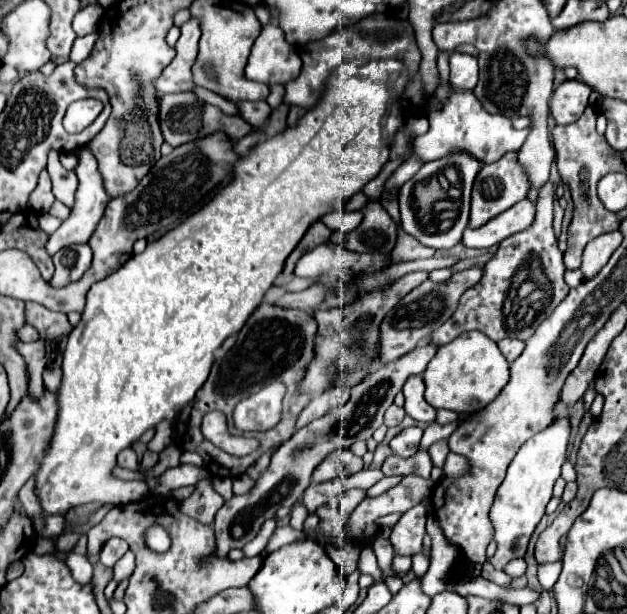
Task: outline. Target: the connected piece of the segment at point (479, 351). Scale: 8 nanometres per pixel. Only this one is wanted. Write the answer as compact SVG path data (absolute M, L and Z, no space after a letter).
M479 330L463 332L455 338L455 342L449 342L447 346L441 346L437 350L427 370L423 372L423 380L427 386L425 400L433 408L445 408L457 414L477 412L491 400L495 400L497 394L505 388L505 384L509 382L509 364L487 334Z

